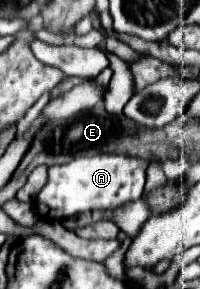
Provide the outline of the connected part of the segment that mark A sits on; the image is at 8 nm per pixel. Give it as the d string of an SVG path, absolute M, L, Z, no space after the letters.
M96 155L50 167L48 183L36 197L36 211L42 219L62 221L62 217L124 207L142 197L146 169L148 163L140 163L140 159L128 159L128 155Z

